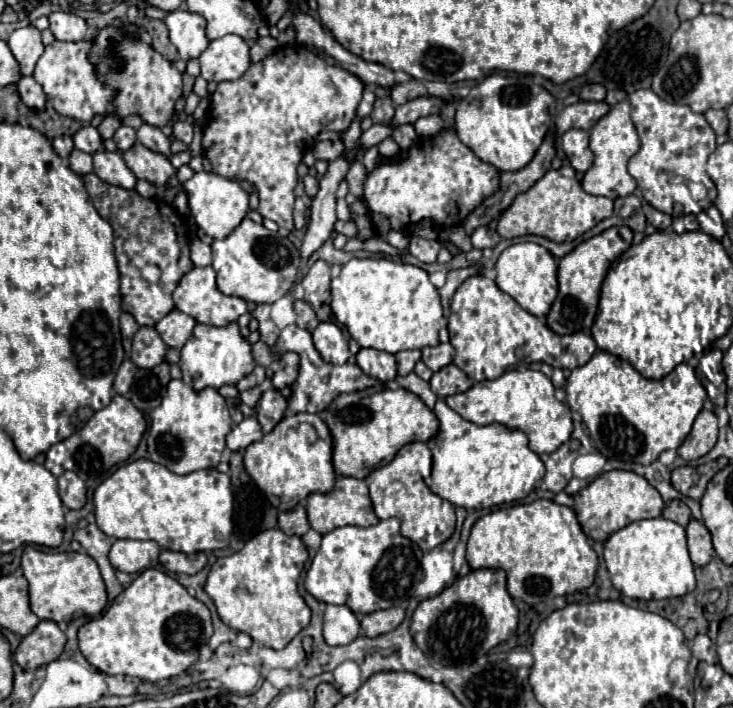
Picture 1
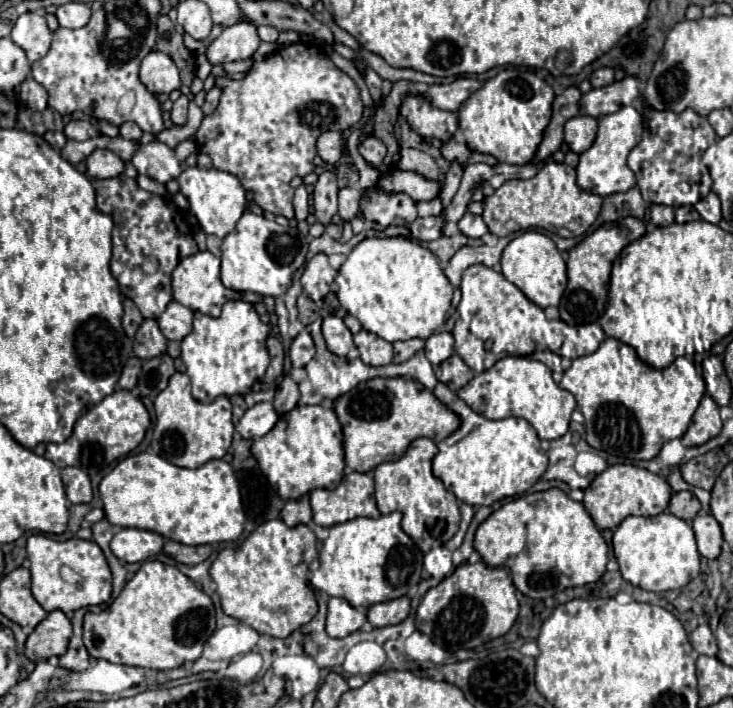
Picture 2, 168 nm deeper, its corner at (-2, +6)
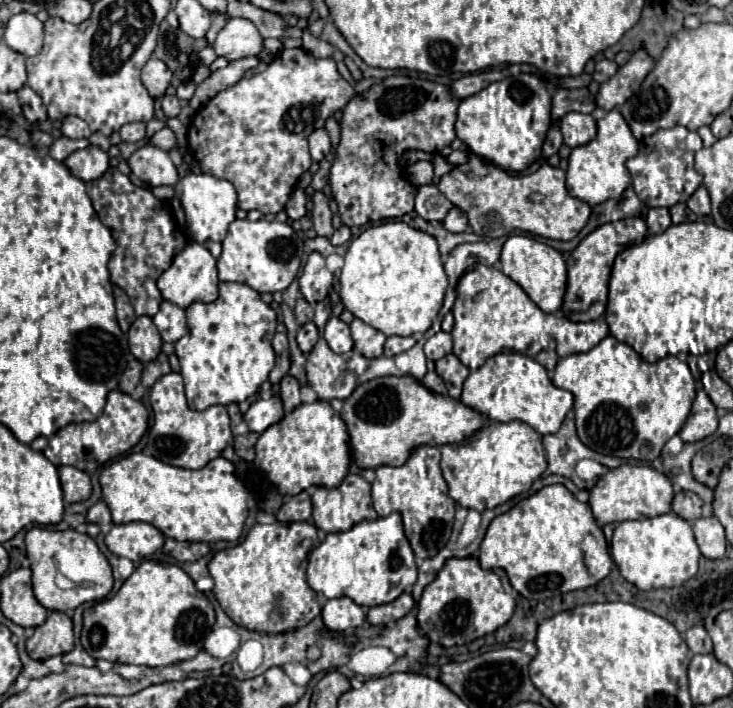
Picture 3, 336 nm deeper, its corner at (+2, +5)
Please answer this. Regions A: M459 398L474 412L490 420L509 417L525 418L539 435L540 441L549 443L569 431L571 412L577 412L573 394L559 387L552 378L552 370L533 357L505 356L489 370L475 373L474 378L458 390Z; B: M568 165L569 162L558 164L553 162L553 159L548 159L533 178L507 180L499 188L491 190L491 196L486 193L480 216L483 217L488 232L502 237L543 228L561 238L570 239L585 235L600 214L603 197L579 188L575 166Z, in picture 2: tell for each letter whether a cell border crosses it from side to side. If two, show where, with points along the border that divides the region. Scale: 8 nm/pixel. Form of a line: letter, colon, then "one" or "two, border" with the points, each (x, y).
A: one
B: one

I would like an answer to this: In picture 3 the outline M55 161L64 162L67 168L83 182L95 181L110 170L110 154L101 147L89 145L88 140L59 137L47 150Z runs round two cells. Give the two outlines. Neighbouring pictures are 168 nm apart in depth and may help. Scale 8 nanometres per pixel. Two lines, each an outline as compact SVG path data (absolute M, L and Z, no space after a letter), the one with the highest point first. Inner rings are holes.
M62 136L55 139L55 142L52 143L51 148L47 150L47 153L50 157L53 157L55 161L65 162L65 159L67 159L74 151L85 149L88 145L88 140L86 139L74 140Z
M88 145L85 149L74 151L67 159L65 165L73 175L82 179L83 182L95 181L110 170L110 154L101 147Z

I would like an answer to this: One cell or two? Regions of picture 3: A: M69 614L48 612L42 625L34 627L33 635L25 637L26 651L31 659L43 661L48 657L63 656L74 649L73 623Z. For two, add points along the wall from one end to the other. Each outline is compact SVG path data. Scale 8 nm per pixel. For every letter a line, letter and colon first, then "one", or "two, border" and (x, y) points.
A: one

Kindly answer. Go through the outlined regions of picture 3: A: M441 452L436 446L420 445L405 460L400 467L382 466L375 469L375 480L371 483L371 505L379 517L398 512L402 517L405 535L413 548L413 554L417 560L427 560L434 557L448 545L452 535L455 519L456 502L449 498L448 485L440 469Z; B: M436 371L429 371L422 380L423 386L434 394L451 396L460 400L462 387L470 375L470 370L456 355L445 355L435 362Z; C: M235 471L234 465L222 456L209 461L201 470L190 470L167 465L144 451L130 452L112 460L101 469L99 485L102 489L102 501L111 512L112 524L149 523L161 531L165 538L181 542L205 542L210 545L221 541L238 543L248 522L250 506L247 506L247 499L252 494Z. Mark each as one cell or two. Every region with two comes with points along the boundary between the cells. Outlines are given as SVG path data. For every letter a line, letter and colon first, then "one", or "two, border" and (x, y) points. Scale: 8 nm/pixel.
A: one
B: two, border (436, 371), (436, 374), (444, 382), (448, 395)
C: one

